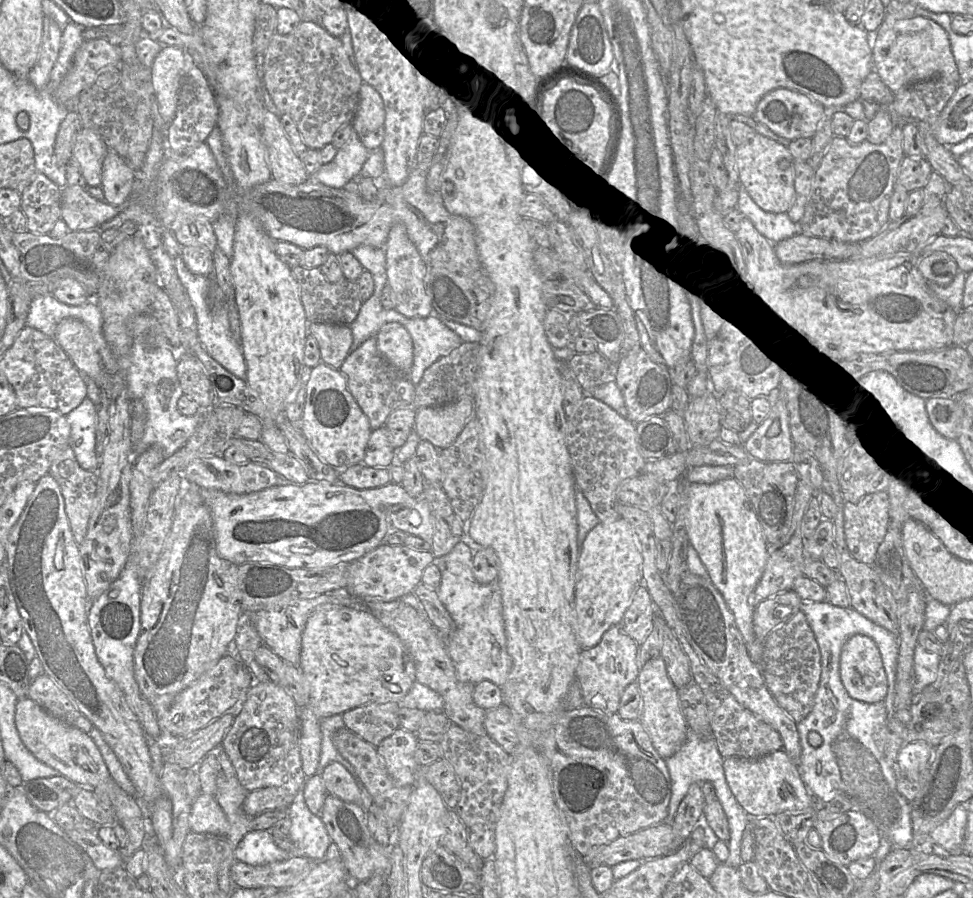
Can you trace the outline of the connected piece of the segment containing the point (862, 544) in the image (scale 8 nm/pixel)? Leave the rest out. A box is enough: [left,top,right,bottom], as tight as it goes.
[845,489,890,565]

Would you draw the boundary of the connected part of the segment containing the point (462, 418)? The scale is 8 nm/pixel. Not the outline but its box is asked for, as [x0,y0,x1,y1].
[415,396,475,450]

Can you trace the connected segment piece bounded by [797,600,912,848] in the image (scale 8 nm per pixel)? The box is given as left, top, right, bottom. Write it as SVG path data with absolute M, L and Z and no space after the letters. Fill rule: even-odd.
M828 600L814 602L802 601L801 609L806 616L818 643L821 655L821 675L819 686L814 697L813 707L805 719L797 723L801 745L801 755L797 763L799 774L813 795L824 801L830 801L835 796L845 794L853 804L854 810L859 810L870 818L881 834L888 838L893 847L910 848L912 840L911 803L897 790L897 768L878 748L873 738L875 731L886 722L888 713L884 701L865 703L853 699L845 689L840 676L840 656L844 643L853 635L862 634L872 638L877 644L883 666L887 675L888 685L895 685L899 652L899 637L884 627L874 623L852 607L839 607ZM810 732L817 732L822 743L813 747L808 741Z

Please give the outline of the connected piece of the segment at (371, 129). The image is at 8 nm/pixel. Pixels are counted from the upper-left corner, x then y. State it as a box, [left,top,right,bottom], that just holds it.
[352,82,385,152]

